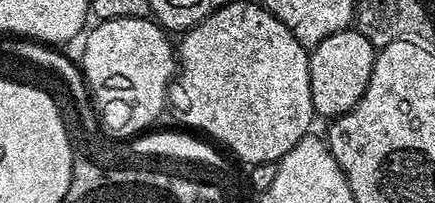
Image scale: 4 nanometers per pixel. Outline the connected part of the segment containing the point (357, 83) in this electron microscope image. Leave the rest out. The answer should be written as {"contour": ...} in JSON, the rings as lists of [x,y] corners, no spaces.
{"contour":[[[357,28],[341,29],[309,50],[310,86],[315,114],[333,119],[352,111],[368,87],[376,56],[376,47]]]}

